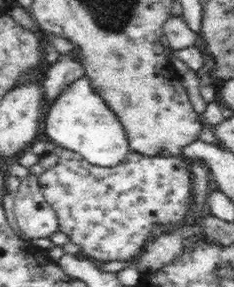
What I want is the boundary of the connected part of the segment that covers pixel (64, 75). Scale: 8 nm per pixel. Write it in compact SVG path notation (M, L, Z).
M61 54L57 62L47 70L43 80L45 106L51 106L70 84L84 78L84 74L85 71L77 59L71 54Z

